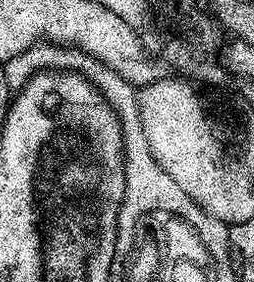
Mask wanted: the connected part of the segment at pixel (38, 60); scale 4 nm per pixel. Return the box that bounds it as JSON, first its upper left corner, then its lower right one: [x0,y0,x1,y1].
[20,44,230,232]

